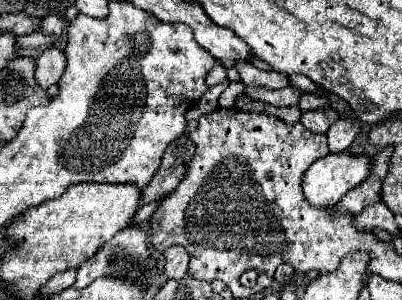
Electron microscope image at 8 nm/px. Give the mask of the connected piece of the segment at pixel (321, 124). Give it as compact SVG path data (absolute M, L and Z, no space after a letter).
M320 107L314 111L306 111L300 117L300 123L312 133L326 133L332 123L338 121L338 113L332 107Z

